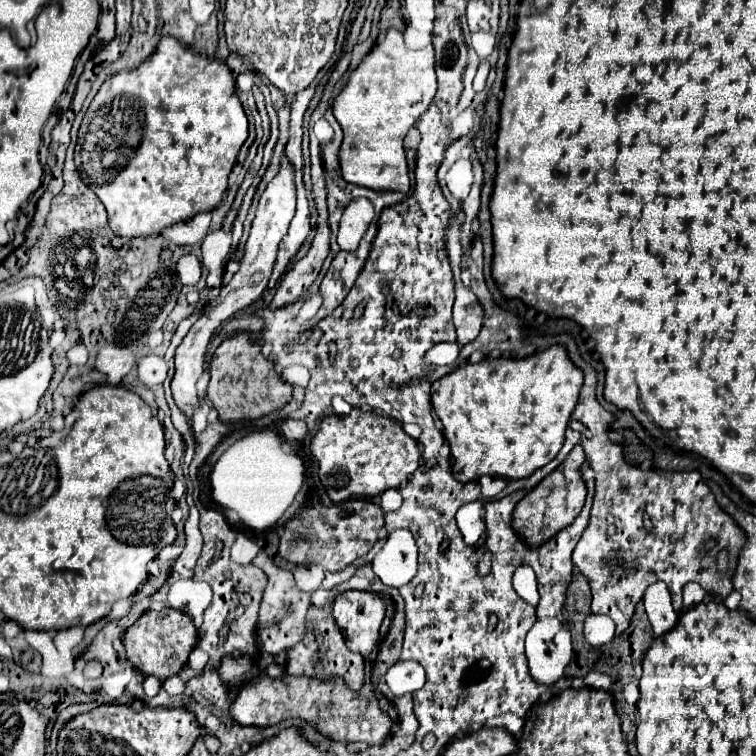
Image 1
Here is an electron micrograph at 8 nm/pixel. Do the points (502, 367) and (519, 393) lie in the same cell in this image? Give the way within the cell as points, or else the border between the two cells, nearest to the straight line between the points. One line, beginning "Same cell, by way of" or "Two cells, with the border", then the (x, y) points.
Same cell, by way of (514, 371)

